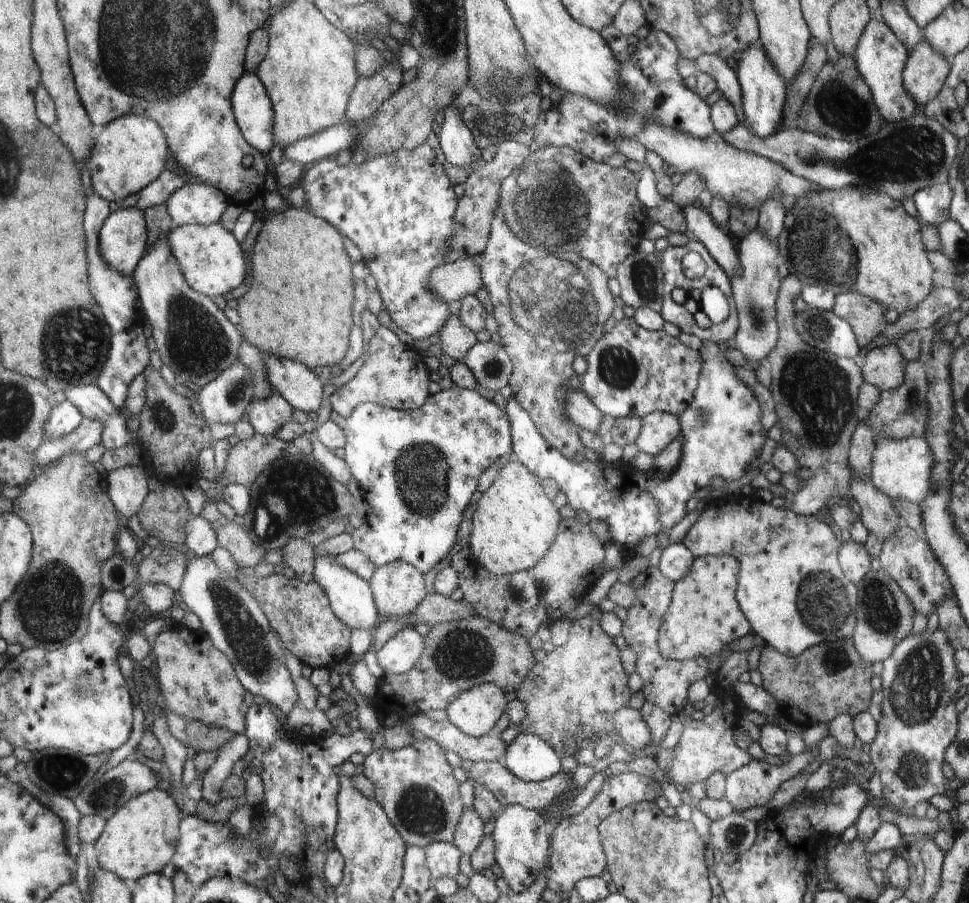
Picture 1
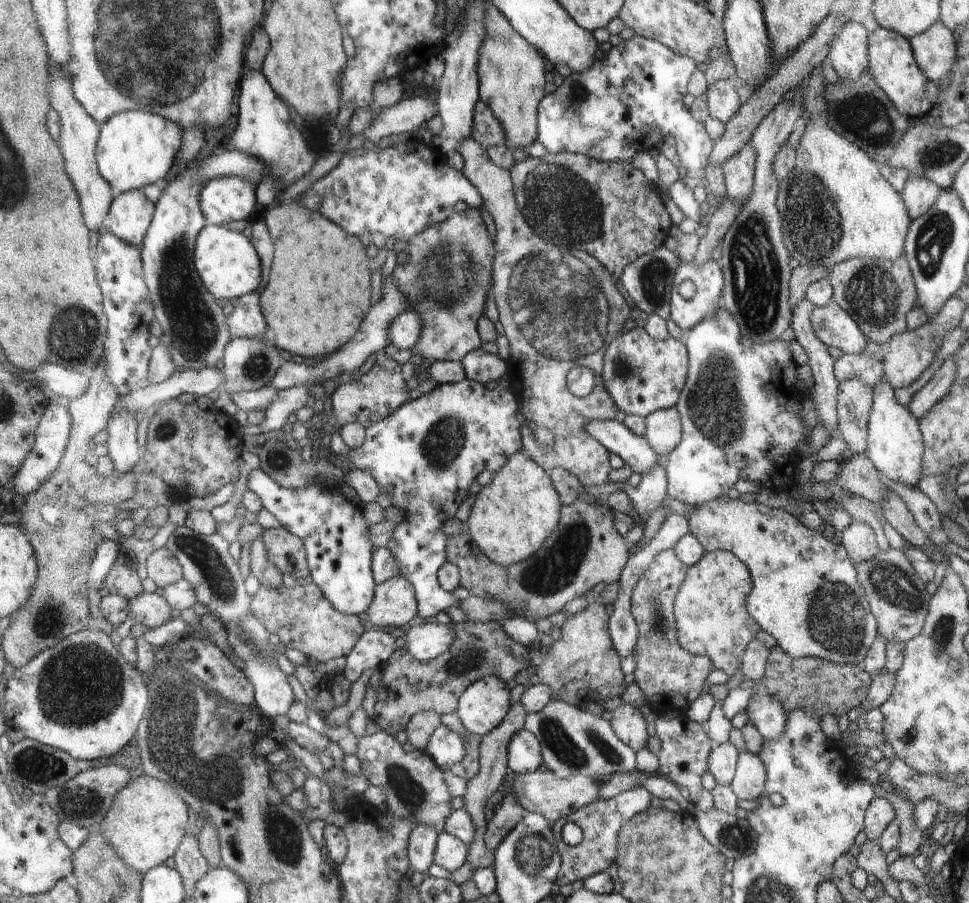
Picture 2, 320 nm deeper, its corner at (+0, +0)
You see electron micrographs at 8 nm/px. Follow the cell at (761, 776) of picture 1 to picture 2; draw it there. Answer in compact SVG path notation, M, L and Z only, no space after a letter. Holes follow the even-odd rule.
M750 751L739 752L732 782L729 784L740 800L754 800L766 792L767 767L763 759Z

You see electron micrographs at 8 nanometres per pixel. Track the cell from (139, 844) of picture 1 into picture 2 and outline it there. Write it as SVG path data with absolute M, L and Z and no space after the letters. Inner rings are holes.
M142 775L118 792L103 819L100 833L108 836L108 843L132 871L145 873L170 858L184 839L188 806L173 785L163 778Z

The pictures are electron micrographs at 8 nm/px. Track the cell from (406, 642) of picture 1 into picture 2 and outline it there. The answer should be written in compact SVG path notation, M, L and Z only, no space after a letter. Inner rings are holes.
M418 622L404 630L402 635L404 638L406 637L407 642L404 648L419 661L435 659L452 648L452 644L456 640L455 628L452 623L443 625Z

